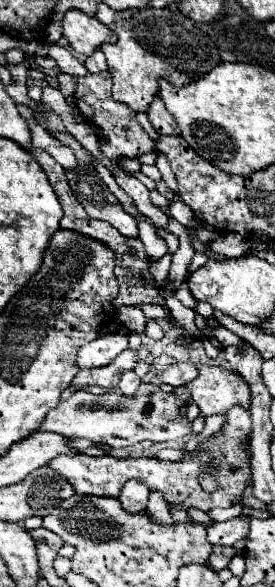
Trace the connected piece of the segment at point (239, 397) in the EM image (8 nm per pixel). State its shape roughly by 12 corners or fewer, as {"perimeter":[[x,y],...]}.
{"perimeter":[[196,364],[186,384],[204,416],[248,406],[236,372]]}

